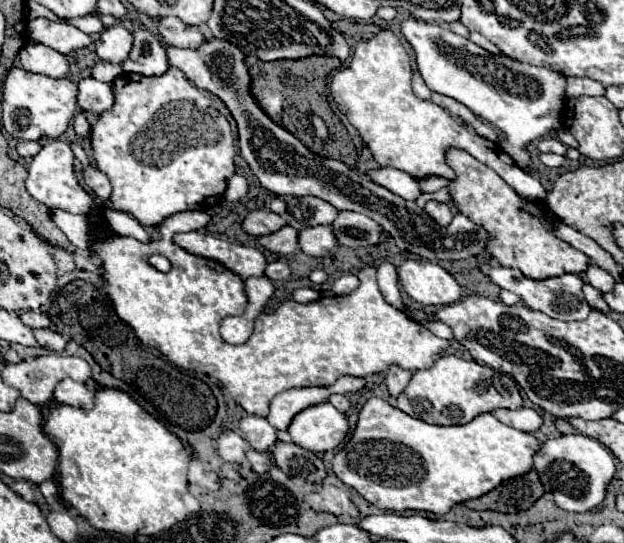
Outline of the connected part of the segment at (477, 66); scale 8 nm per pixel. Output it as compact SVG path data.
M405 20L401 30L415 50L415 62L427 88L431 92L455 98L475 116L497 126L505 134L503 150L511 154L521 168L531 170L529 154L523 150L523 146L563 126L565 78L549 68L531 66L503 54L491 54L439 24Z

